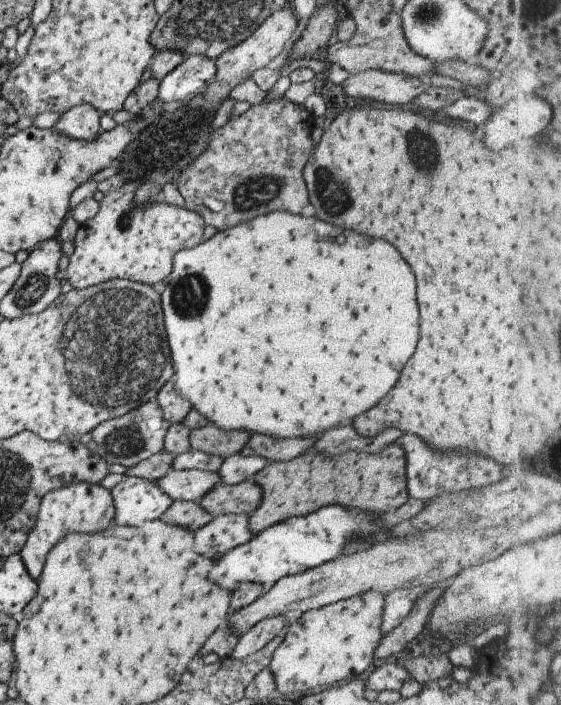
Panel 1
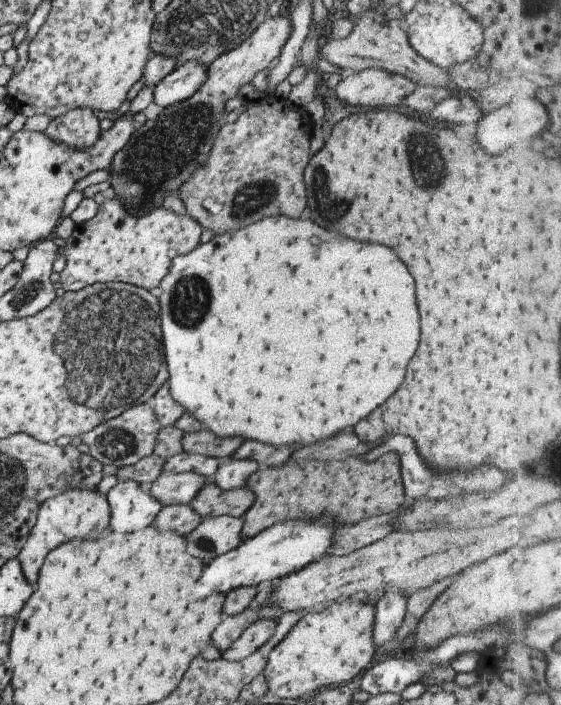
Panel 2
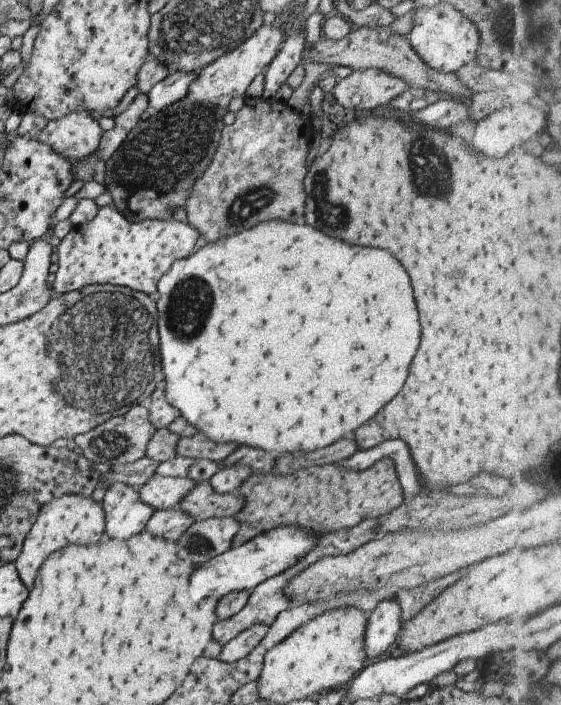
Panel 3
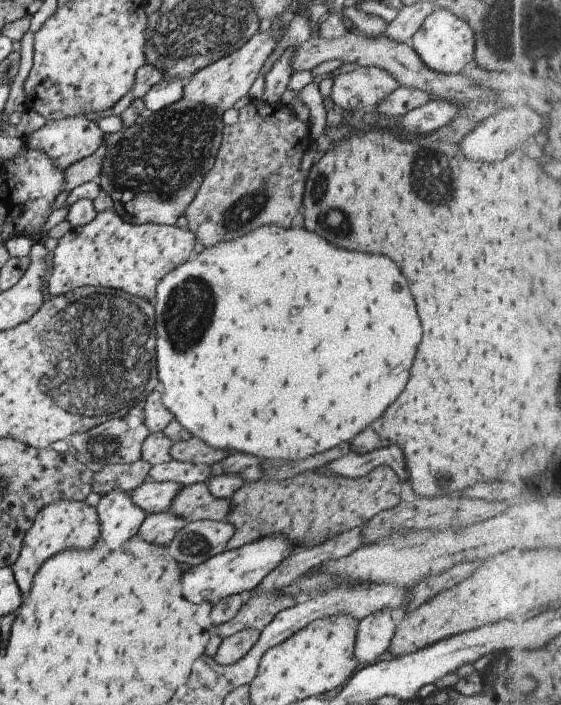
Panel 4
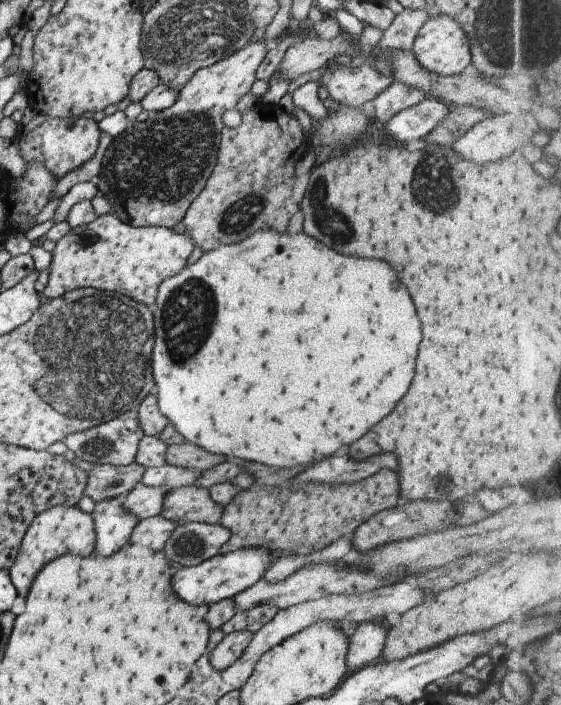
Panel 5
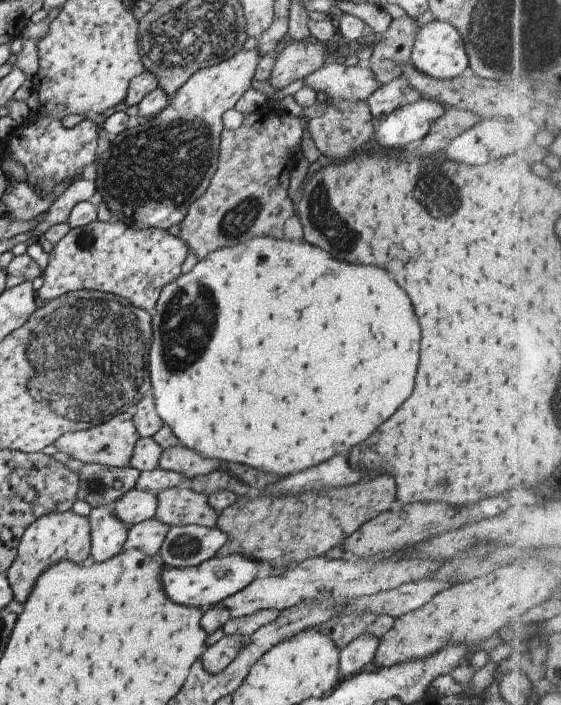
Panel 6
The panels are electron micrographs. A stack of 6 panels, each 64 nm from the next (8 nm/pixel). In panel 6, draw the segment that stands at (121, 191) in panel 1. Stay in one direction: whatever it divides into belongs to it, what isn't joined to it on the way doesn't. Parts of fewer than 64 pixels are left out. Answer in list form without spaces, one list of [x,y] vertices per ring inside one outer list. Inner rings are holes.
[[[113,218],[105,222],[95,220],[82,227],[70,228],[69,232],[48,252],[48,263],[42,272],[43,285],[36,291],[37,301],[47,302],[69,291],[91,289],[123,297],[137,308],[151,312],[161,288],[180,275],[179,269],[188,251],[189,247],[185,242],[166,230],[134,229]]]

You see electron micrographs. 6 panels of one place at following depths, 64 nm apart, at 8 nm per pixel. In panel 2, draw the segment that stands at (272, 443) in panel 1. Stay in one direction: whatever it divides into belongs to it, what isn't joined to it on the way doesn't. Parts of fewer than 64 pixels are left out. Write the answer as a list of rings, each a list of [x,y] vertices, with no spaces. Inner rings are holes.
[[[247,439],[241,443],[241,446],[232,454],[234,459],[251,459],[258,462],[258,466],[276,467],[283,465],[291,456],[295,446],[267,446],[261,442]]]

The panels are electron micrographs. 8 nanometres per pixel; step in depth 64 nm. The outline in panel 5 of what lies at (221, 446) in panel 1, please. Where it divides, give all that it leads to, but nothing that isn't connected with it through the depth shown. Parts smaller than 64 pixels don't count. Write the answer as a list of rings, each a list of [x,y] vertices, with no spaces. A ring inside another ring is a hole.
[[[189,441],[169,445],[166,448],[165,463],[186,469],[197,469],[203,473],[208,468],[218,465],[225,460],[221,455],[208,453],[204,448]]]

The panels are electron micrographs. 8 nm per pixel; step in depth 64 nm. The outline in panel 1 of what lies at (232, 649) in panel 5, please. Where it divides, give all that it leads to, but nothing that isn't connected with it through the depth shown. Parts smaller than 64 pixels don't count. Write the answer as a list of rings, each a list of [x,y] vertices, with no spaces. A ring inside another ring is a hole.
[[[277,615],[274,617],[267,617],[263,620],[260,620],[255,626],[252,626],[245,634],[238,636],[237,642],[233,647],[232,653],[230,654],[231,657],[234,659],[241,660],[254,652],[257,652],[260,648],[263,648],[274,636],[281,633],[282,631],[285,633],[287,630],[287,619],[285,619],[285,615]]]

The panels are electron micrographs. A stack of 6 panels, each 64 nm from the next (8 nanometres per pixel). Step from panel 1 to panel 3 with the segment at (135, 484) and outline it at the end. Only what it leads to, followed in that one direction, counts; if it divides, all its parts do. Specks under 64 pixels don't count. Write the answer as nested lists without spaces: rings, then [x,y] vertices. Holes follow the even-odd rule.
[[[110,484],[101,502],[104,510],[104,533],[117,540],[127,540],[141,532],[155,512],[152,506],[142,503],[138,491],[128,484]]]

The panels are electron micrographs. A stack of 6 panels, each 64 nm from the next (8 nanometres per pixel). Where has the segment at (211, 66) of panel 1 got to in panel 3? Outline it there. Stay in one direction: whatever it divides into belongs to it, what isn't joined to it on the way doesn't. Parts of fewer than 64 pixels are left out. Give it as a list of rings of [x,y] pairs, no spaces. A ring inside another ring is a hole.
[[[171,72],[159,82],[156,82],[146,92],[148,106],[161,110],[178,100],[181,100],[188,91],[188,86],[193,82],[197,73]]]

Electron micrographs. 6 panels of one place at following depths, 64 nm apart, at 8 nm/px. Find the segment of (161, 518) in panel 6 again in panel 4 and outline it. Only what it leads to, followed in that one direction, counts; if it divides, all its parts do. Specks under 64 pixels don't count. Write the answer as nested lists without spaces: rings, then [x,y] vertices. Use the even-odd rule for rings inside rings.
[[[203,481],[181,488],[167,511],[185,519],[186,523],[205,519],[223,521],[230,511],[230,499],[215,498]]]

